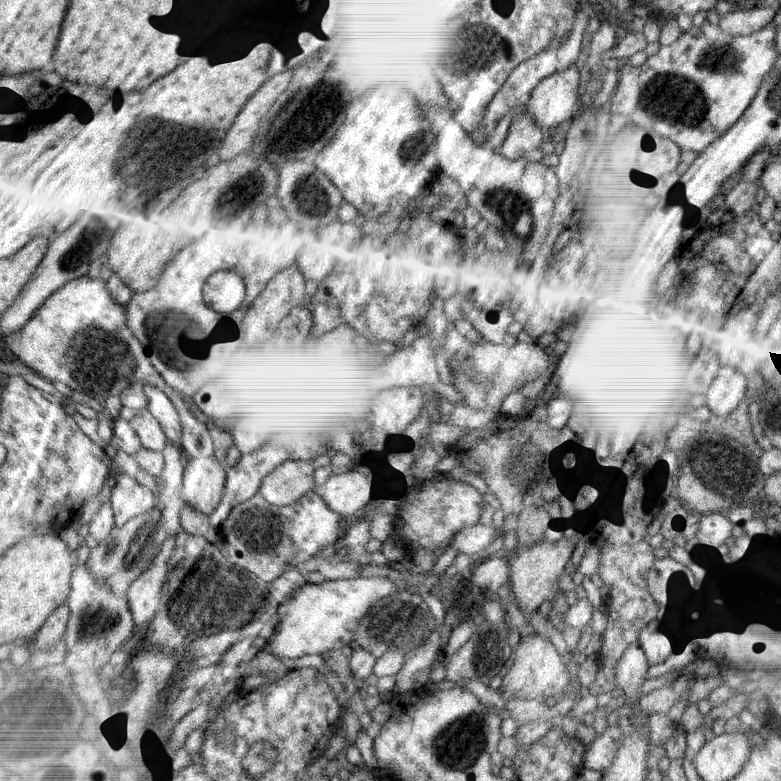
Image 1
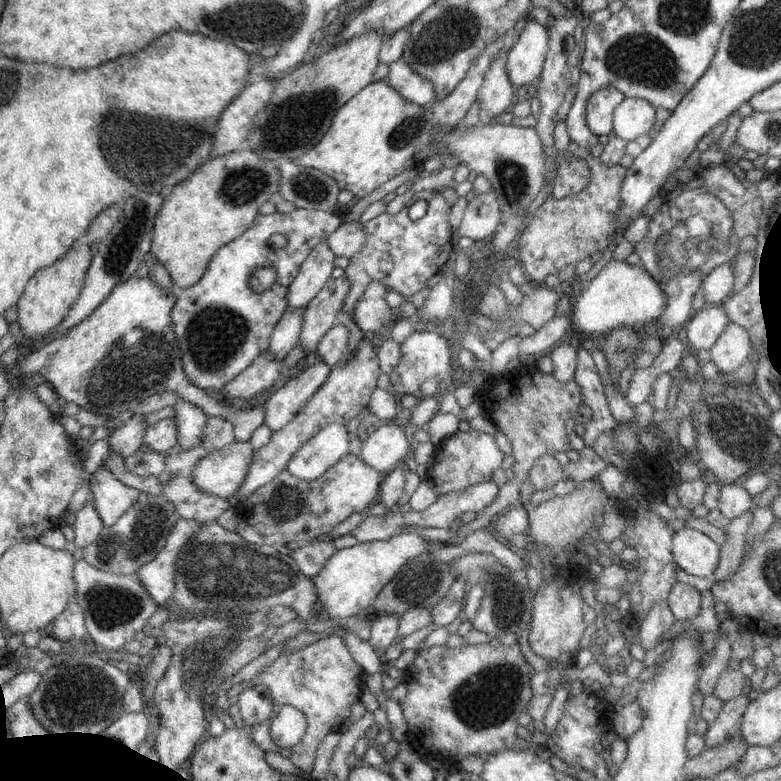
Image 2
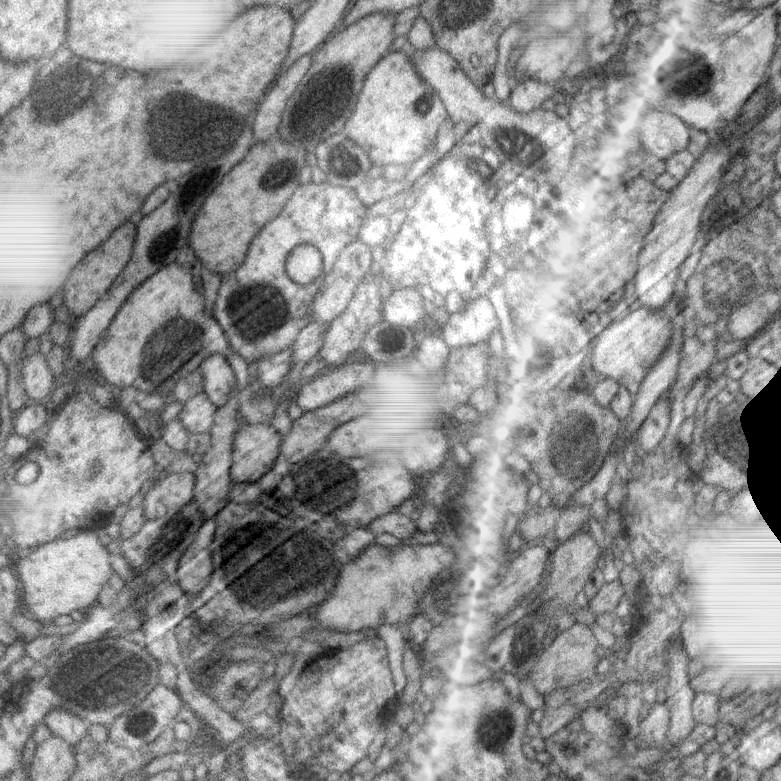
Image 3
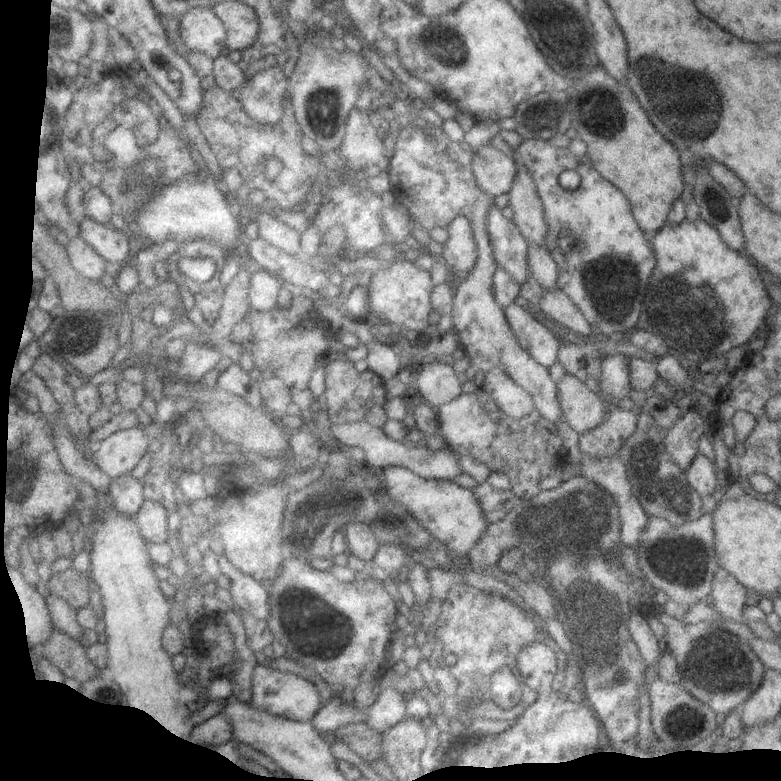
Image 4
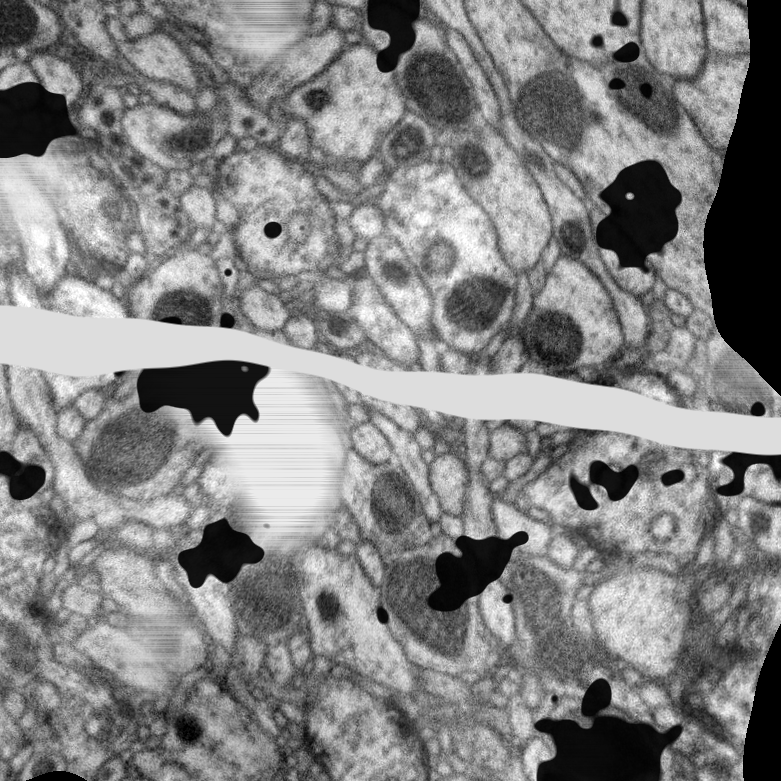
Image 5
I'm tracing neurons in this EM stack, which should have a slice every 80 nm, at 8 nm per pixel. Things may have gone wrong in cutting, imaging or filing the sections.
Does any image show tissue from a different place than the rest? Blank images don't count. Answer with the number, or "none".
none

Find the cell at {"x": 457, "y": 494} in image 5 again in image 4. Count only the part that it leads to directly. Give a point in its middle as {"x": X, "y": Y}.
{"x": 581, "y": 409}

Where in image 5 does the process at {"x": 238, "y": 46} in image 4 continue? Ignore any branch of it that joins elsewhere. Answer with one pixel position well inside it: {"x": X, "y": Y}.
{"x": 60, "y": 85}

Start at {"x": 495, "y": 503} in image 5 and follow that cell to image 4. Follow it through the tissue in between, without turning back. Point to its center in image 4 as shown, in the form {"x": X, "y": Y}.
{"x": 680, "y": 442}

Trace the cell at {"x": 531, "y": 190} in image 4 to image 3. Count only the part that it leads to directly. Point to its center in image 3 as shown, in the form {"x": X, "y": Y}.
{"x": 353, "y": 264}

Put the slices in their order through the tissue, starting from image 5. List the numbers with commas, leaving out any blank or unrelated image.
5, 3, 1, 2, 4

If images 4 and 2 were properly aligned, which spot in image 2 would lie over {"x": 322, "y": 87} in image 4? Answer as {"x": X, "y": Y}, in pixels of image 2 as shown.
{"x": 521, "y": 164}

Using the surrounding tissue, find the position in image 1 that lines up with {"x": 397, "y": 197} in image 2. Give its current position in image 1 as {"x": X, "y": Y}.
{"x": 402, "y": 231}

